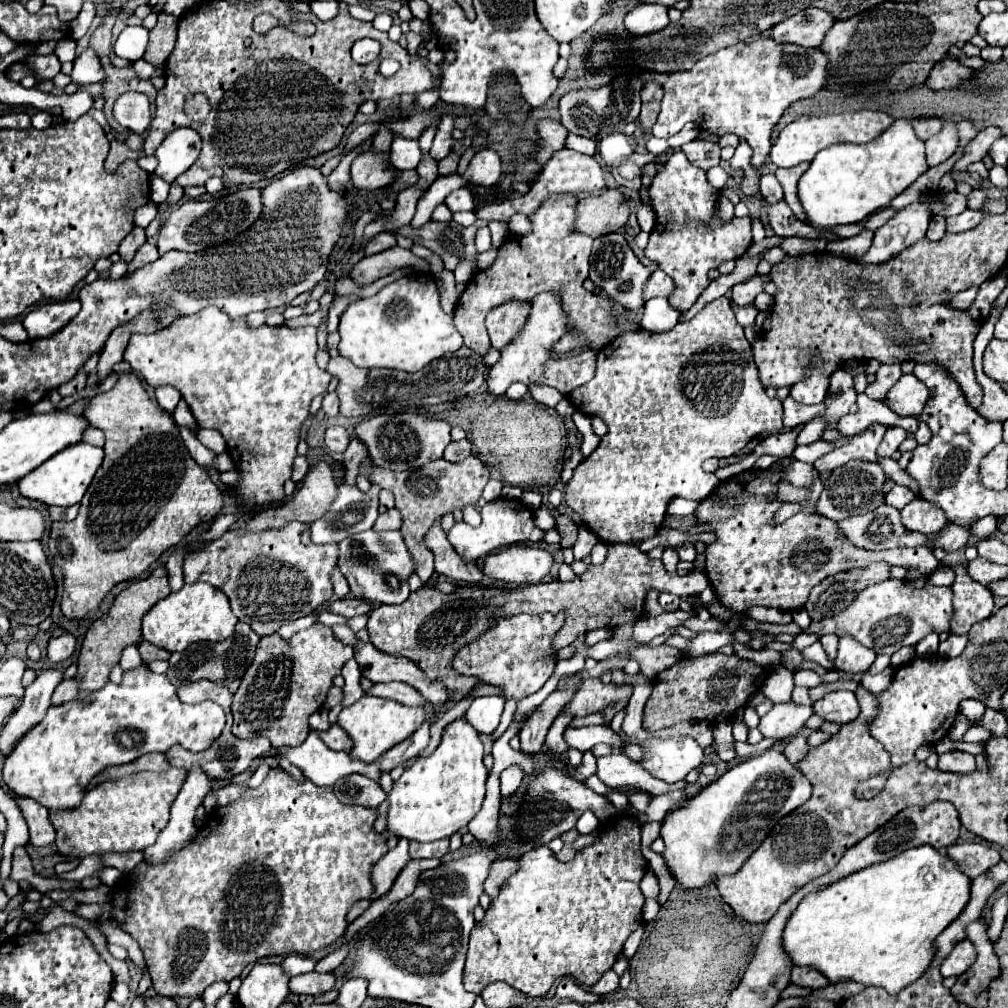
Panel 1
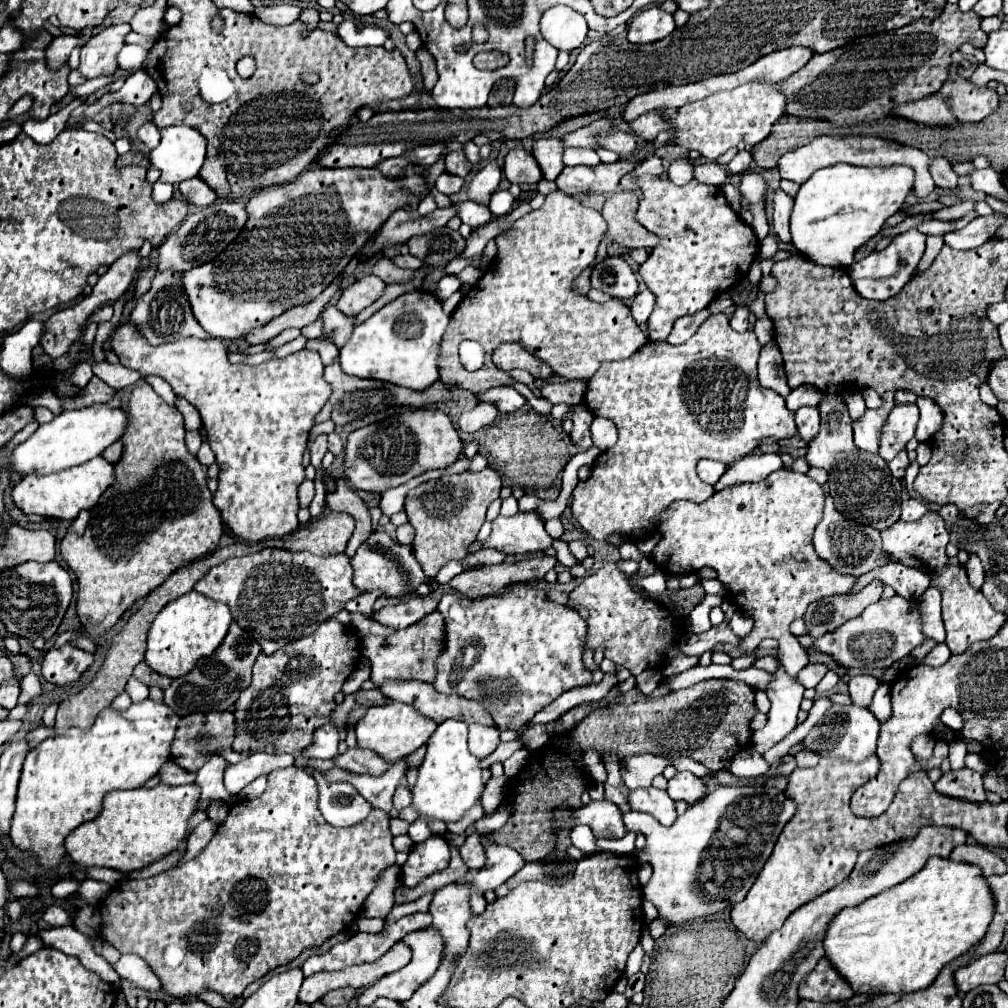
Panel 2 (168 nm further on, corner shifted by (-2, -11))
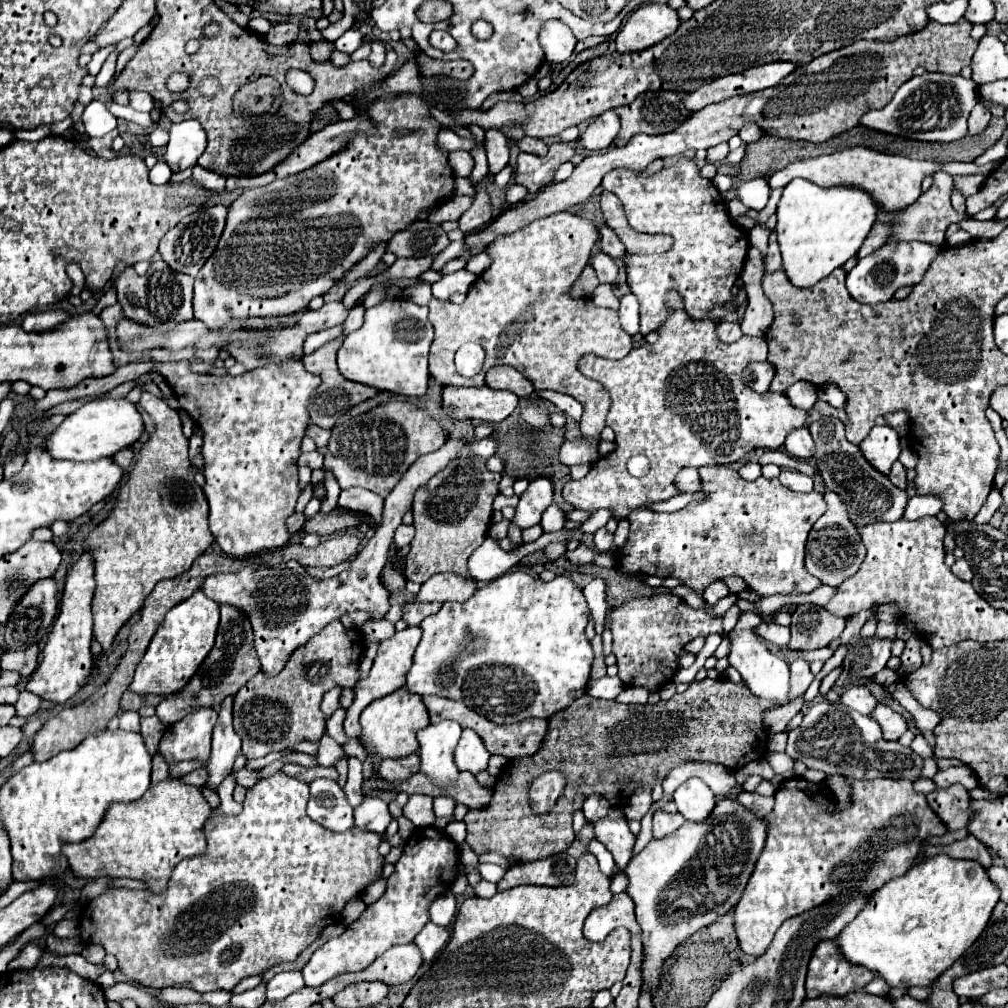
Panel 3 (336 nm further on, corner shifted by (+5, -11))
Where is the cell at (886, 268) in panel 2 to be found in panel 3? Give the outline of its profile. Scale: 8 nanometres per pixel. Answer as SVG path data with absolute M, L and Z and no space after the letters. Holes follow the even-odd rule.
M892 241L874 251L872 255L860 259L856 267L846 275L846 289L858 303L876 305L894 297L894 293L904 285L916 285L926 267L932 263L938 247L922 243L922 241Z

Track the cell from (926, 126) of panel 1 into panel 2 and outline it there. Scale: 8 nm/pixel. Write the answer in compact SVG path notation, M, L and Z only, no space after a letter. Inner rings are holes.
M943 157L933 159L931 175L933 175L933 181L937 187L943 187L943 189L955 189L957 187L957 175L955 175L953 167L949 165L949 161Z

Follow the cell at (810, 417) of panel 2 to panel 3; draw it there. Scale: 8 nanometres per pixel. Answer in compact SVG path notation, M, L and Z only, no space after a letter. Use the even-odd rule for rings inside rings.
M806 425L794 429L784 443L788 455L796 457L796 459L810 459L814 455L814 441L810 437L810 431Z

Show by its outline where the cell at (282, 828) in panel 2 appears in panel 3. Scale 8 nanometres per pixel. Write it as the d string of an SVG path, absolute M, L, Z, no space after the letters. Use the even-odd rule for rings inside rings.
M276 771L272 777L256 783L254 787L248 789L246 799L244 799L244 809L242 809L240 815L218 815L218 817L210 819L204 825L206 853L182 859L174 867L164 893L114 887L114 889L108 889L106 893L102 893L92 903L88 903L88 907L84 909L84 913L80 917L80 937L82 937L82 941L86 945L92 945L92 943L102 945L106 949L106 953L116 955L118 969L130 981L136 981L136 983L140 983L144 987L154 987L154 989L190 987L190 989L196 989L196 991L218 991L218 989L232 991L232 987L238 981L246 979L246 977L262 975L272 965L278 965L278 963L284 963L284 961L294 961L314 939L318 939L318 935L322 933L322 929L326 925L342 921L342 911L344 911L346 903L352 901L358 893L362 893L370 883L374 883L380 877L382 865L384 865L384 857L378 853L378 845L382 841L380 833L366 831L366 829L360 829L360 827L350 827L348 831L336 833L336 831L330 831L330 829L322 827L316 821L310 821L310 817L306 815L308 797L310 797L310 785L298 781L298 779L294 779L294 777L290 777L290 775L282 773L282 771Z

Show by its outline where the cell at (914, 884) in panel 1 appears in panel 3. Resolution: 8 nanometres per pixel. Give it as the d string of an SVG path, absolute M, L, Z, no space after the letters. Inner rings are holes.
M936 855L922 859L906 875L900 875L878 889L856 915L856 919L850 921L834 937L834 941L846 961L872 971L890 987L928 987L980 937L996 903L998 887L990 883L986 869L980 863Z

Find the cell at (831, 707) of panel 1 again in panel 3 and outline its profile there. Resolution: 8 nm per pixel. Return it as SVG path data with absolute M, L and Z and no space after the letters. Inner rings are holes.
M820 701L812 705L804 715L800 727L790 731L786 753L792 759L806 763L808 769L818 769L826 775L844 775L854 779L890 777L916 781L922 773L920 755L916 755L910 747L902 747L898 741L884 741L880 725L874 719L860 715L858 711L850 711L850 707L846 707L844 703Z

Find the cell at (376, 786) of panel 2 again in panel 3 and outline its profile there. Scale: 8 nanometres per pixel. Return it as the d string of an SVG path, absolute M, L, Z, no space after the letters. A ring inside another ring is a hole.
M366 795L354 813L356 827L376 831L376 833L384 833L390 821L392 821L392 815L388 811L388 805L380 797Z

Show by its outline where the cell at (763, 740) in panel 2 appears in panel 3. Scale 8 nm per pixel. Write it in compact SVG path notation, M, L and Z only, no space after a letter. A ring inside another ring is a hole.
M742 613L738 625L730 631L730 639L732 639L732 649L728 653L728 661L730 665L742 675L746 687L760 699L768 699L776 705L786 705L788 703L788 693L790 693L790 679L788 679L788 665L784 659L772 655L764 643L762 637L758 637L754 633L754 627L760 623L762 619L756 613Z

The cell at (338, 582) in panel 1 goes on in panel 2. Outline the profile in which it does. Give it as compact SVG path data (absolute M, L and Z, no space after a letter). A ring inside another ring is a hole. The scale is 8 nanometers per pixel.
M379 590L373 591L373 593L363 593L359 599L353 599L353 601L349 601L347 605L345 605L345 609L347 611L351 611L351 613L363 613L363 615L367 615L367 617L373 617L373 603L377 600L382 593Z

